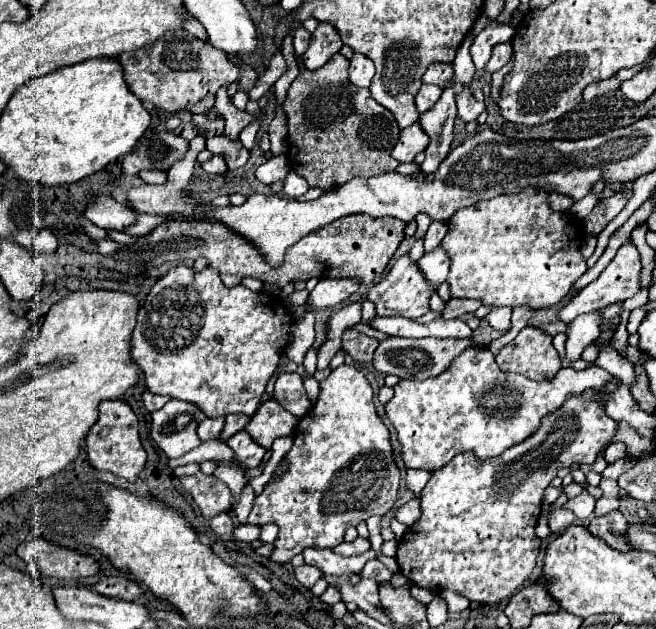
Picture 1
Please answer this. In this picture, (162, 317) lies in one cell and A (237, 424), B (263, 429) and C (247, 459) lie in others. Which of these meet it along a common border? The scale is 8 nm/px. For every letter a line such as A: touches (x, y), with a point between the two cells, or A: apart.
A: touches (238, 413)
B: touches (256, 409)
C: apart

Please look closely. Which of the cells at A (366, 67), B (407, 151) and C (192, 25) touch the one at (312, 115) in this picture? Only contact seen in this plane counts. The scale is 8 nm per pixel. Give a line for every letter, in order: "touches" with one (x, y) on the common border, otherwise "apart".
A: touches (350, 80)
B: touches (392, 149)
C: apart

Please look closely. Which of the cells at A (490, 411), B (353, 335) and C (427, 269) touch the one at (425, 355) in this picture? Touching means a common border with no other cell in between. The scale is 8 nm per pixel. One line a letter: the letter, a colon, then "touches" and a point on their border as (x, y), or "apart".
A: touches (442, 371)
B: touches (374, 350)
C: apart

